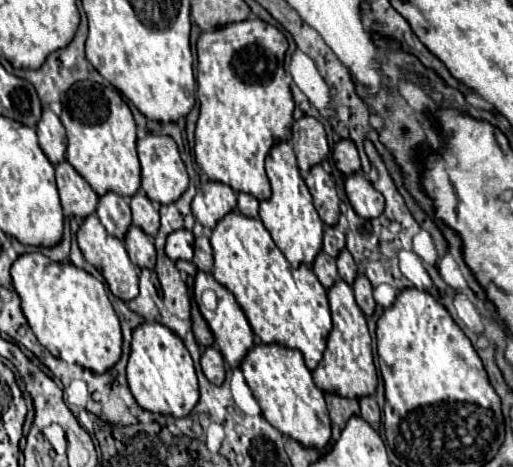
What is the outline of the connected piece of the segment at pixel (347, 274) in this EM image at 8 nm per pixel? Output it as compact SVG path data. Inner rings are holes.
M341 250L339 258L337 258L337 268L339 268L339 276L351 286L353 280L357 278L357 266L355 266L355 260L349 254L349 250Z

